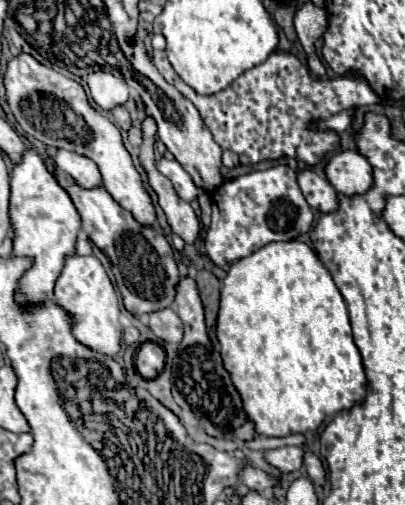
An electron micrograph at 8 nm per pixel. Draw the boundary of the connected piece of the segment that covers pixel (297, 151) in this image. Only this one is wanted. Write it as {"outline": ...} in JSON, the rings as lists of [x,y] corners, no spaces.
{"outline":[[[153,50],[153,62],[165,80],[195,104],[215,142],[223,150],[237,152],[241,164],[293,156],[303,160],[307,166],[315,166],[325,152],[339,148],[339,138],[335,132],[309,130],[311,120],[329,118],[353,106],[372,105],[381,101],[371,86],[361,80],[343,76],[337,80],[311,80],[309,70],[301,64],[301,60],[285,52],[273,52],[263,64],[249,68],[229,88],[213,96],[195,94],[195,90],[191,90],[175,74],[165,50]]]}

